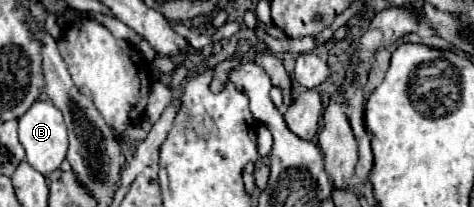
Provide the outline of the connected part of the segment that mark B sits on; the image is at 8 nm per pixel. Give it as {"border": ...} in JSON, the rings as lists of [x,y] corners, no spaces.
{"border":[[[36,100],[30,106],[30,110],[18,118],[18,136],[20,136],[20,144],[26,150],[26,160],[44,176],[60,168],[60,162],[66,158],[66,150],[68,150],[68,136],[66,136],[66,124],[62,112],[48,102],[50,100]]]}

